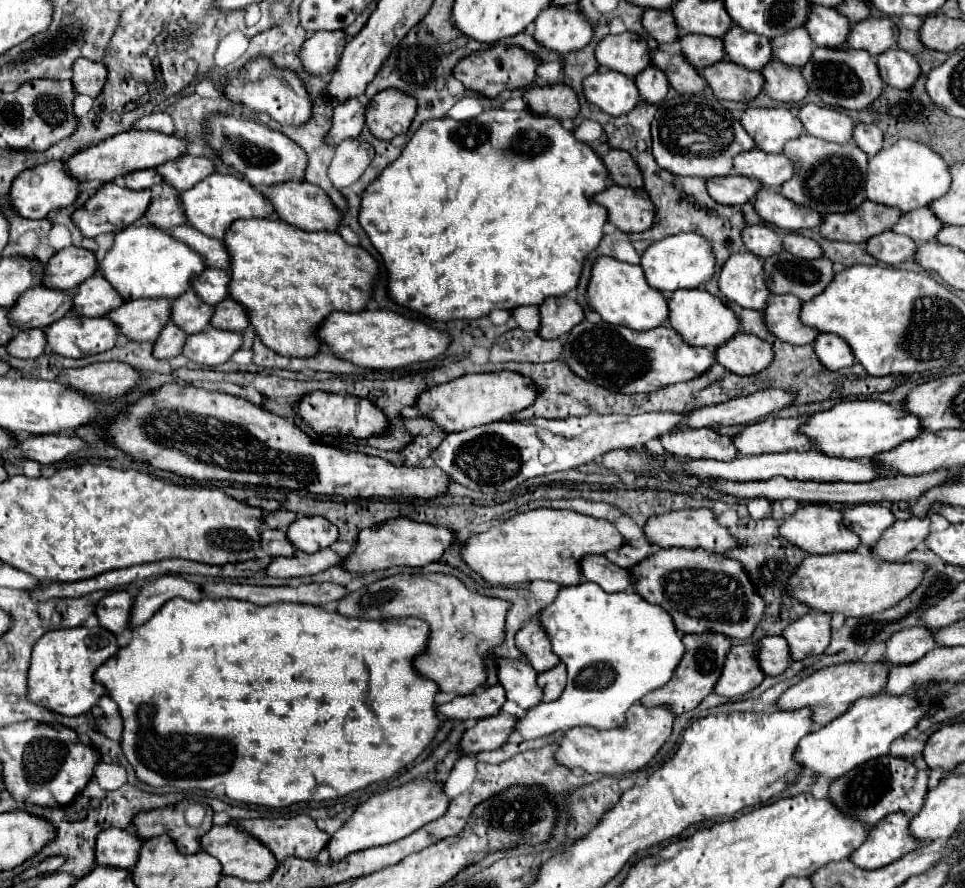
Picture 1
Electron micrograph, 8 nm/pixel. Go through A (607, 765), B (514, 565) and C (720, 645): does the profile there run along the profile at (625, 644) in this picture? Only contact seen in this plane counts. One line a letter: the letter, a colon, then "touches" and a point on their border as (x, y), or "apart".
A: touches (603, 729)
B: touches (572, 585)
C: touches (673, 671)

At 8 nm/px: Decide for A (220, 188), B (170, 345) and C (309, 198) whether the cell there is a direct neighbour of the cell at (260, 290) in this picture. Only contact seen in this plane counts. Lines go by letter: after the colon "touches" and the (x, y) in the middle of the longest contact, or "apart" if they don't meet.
A: touches (246, 219)
B: apart
C: touches (304, 228)

